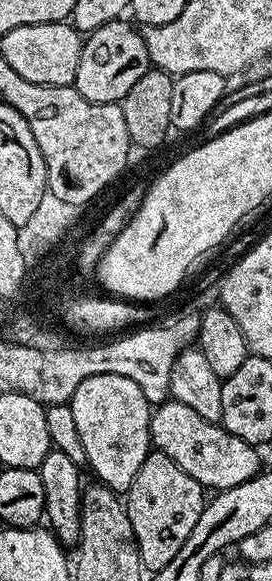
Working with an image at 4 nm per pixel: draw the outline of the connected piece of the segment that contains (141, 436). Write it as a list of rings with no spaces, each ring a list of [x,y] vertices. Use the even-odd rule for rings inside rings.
[[[114,373],[91,375],[91,379],[83,379],[83,383],[79,383],[72,401],[68,404],[75,415],[75,427],[79,427],[79,439],[83,443],[88,468],[93,468],[95,475],[93,477],[118,495],[128,494],[135,475],[139,475],[139,467],[143,467],[143,459],[147,459],[147,455],[151,452],[149,440],[151,406],[143,391],[139,391],[139,383]]]

